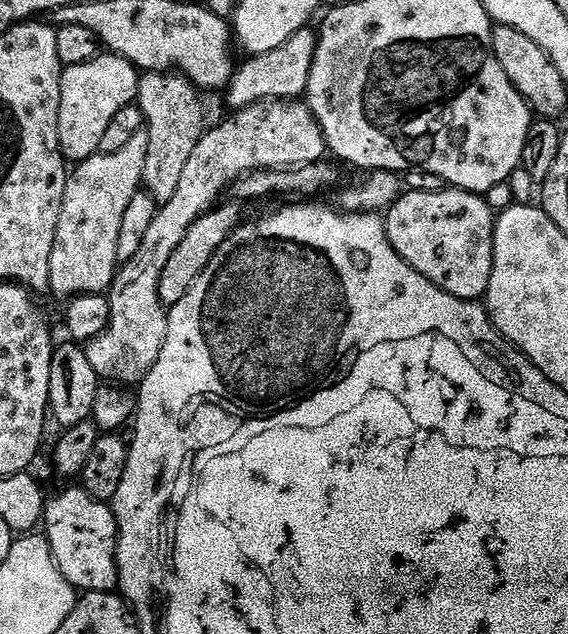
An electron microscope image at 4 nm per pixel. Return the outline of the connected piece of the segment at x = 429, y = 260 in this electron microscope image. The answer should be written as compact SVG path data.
M452 187L437 188L441 189L413 189L410 193L409 190L402 192L400 199L387 210L383 217L385 230L387 231L387 239L391 243L393 250L395 250L408 265L415 267L415 271L419 271L419 275L431 279L431 283L435 283L435 287L447 291L447 295L455 295L455 299L480 302L482 298L484 298L487 290L489 290L489 284L491 283L491 271L493 270L493 232L497 226L495 211L486 203L482 194L469 193L466 189L454 189Z

